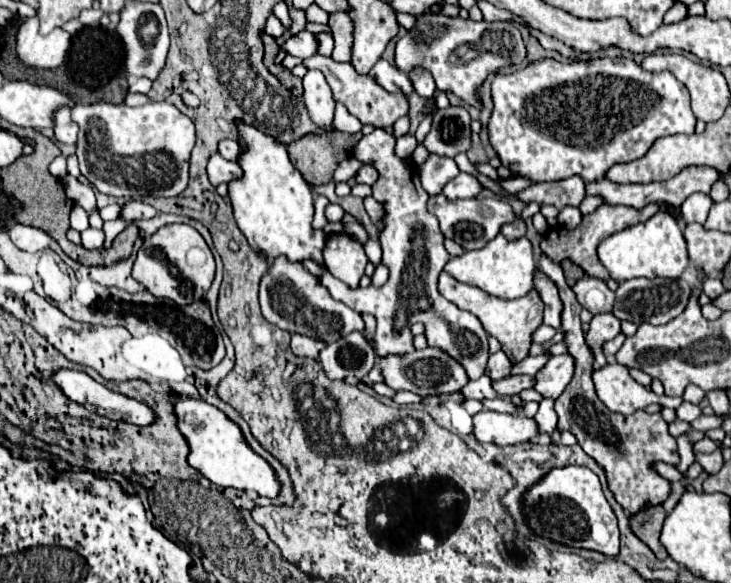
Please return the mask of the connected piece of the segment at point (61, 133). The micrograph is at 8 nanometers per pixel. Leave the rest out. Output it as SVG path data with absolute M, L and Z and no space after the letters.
M60 107L54 113L54 135L56 135L56 141L60 141L60 143L70 143L70 145L76 143L78 127L70 119L70 109L68 107Z

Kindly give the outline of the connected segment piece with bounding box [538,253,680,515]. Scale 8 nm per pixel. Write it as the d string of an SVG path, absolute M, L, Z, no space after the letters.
M542 253L542 259L538 261L538 269L554 281L554 285L560 291L564 311L562 311L562 331L564 339L568 343L568 353L576 359L576 371L570 381L570 387L564 389L564 393L556 399L556 413L558 413L558 431L570 431L578 439L580 447L606 471L608 485L612 493L616 495L616 501L626 509L626 513L634 515L646 509L646 505L662 505L672 489L672 483L658 475L654 471L656 461L678 465L680 455L676 447L676 439L668 433L668 423L662 419L660 413L646 413L636 411L632 415L622 415L608 411L604 403L596 397L594 383L592 383L592 371L594 371L594 355L588 347L584 333L580 329L580 303L576 301L574 291L564 279L564 271L558 263L548 259Z

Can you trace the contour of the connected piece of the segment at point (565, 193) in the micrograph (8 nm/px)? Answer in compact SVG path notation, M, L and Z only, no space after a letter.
M570 177L554 183L534 183L532 187L518 193L518 197L524 203L536 201L540 205L554 205L556 209L568 205L578 207L586 197L586 181L580 177Z

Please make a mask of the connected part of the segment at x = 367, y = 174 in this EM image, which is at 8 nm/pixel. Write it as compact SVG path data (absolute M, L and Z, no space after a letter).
M364 165L364 167L358 171L356 179L358 179L358 183L366 183L366 185L372 185L372 183L376 183L378 175L376 175L376 169L374 169L372 165Z

